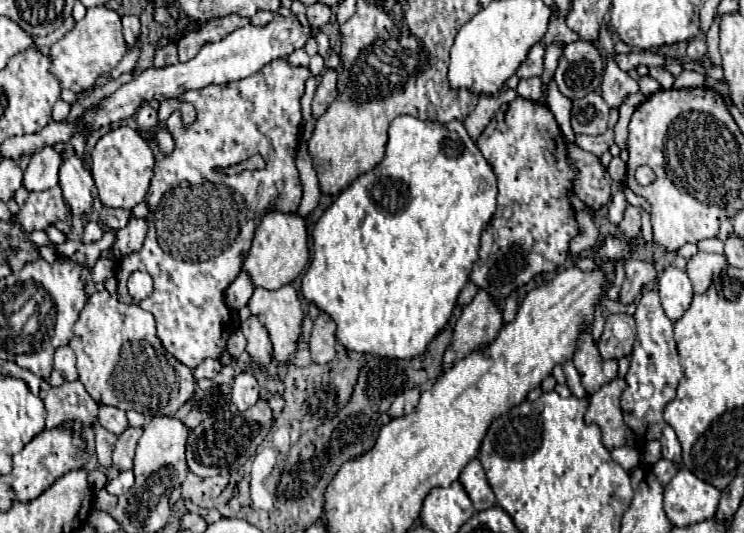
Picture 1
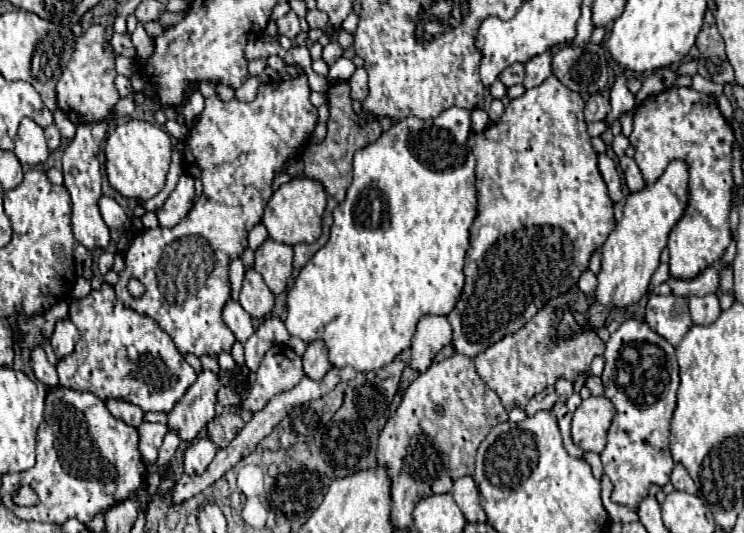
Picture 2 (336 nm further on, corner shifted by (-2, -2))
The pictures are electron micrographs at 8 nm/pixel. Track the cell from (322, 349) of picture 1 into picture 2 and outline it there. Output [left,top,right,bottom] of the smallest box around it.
[303,341,331,381]

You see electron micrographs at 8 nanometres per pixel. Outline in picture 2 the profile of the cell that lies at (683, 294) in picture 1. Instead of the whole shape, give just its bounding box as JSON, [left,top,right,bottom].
[645,295,691,347]

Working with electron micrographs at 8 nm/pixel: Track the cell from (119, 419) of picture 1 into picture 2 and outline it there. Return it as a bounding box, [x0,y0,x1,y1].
[107,399,143,427]

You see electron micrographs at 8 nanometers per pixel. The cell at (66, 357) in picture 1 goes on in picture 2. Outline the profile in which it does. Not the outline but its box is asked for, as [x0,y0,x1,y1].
[51,319,79,359]

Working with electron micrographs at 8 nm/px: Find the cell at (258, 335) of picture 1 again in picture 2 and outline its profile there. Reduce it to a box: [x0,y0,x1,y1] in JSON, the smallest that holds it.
[239,267,275,317]

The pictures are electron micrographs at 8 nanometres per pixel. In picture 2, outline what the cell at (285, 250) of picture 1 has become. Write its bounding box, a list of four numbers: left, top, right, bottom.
[261,175,327,245]

